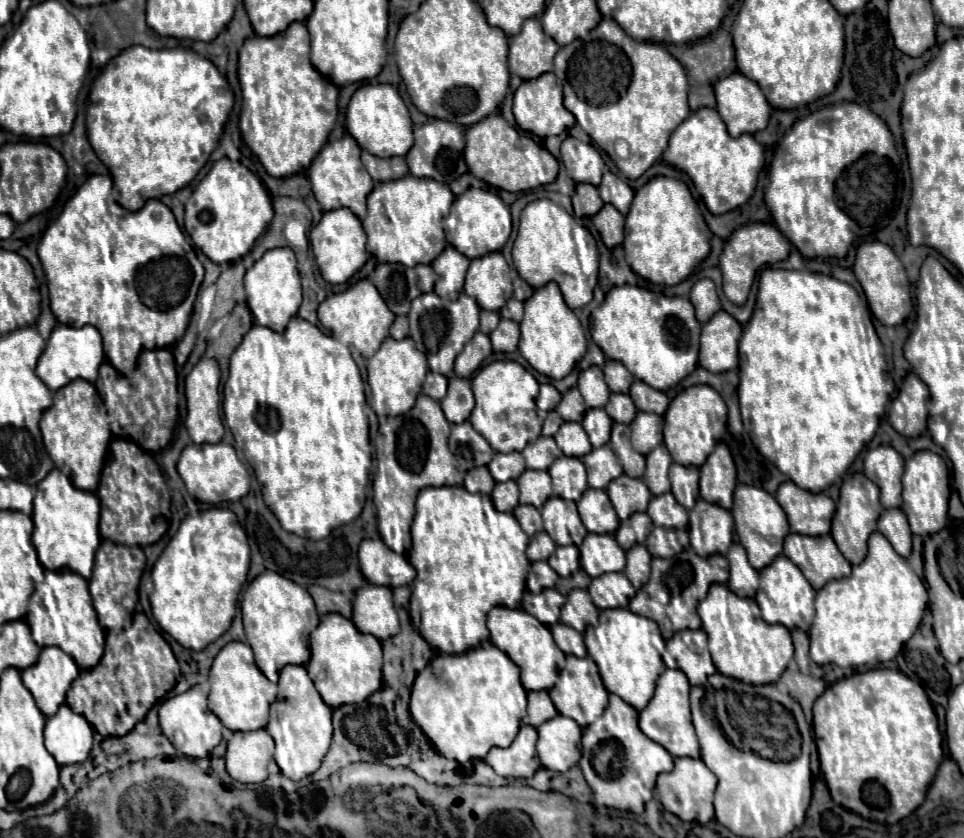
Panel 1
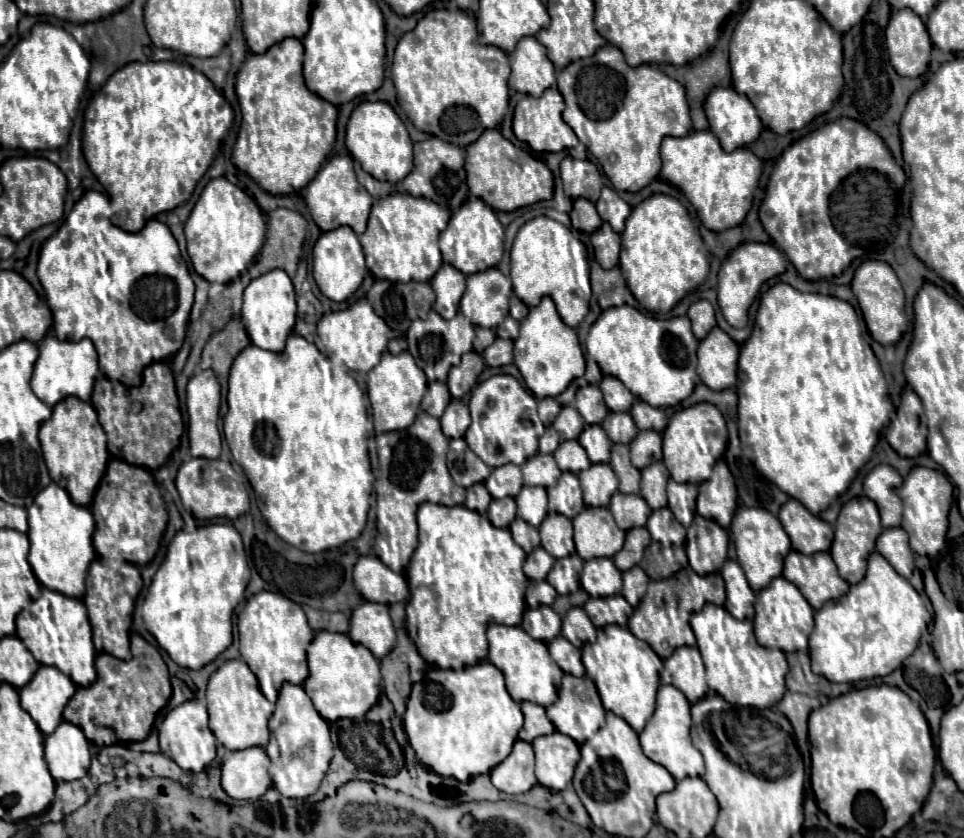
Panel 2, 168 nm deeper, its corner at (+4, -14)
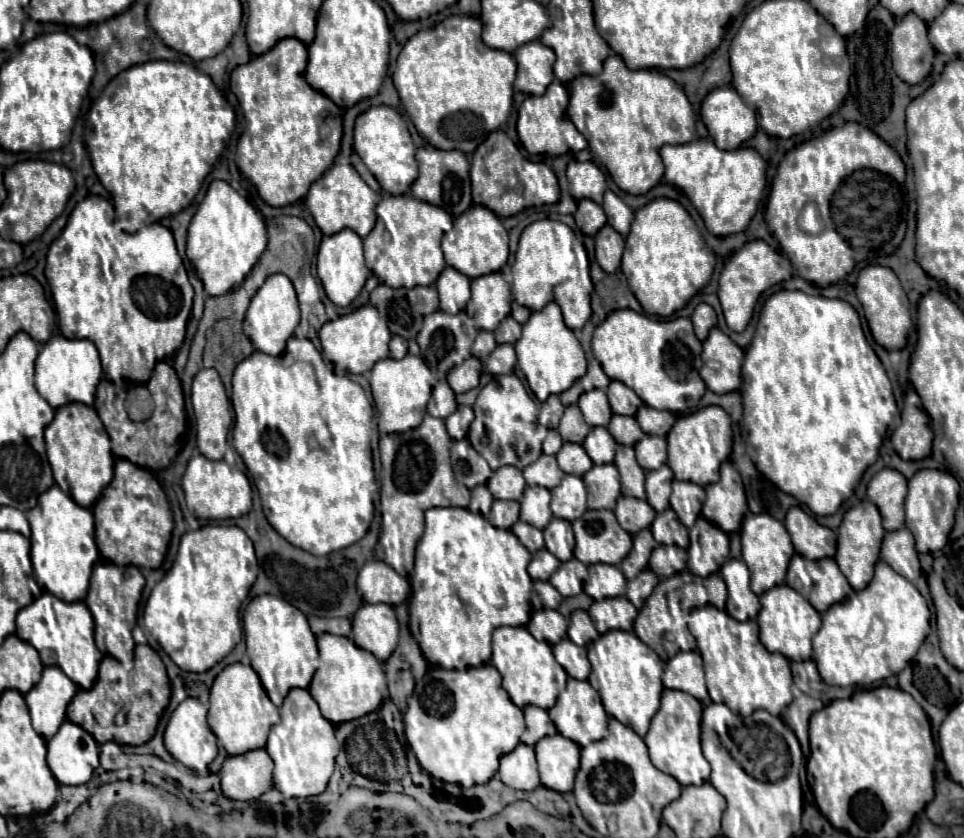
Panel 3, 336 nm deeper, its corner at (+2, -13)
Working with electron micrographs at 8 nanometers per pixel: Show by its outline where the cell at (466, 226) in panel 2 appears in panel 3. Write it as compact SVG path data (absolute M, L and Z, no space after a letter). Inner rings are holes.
M472 205L462 217L454 219L454 227L442 239L442 253L450 267L458 269L466 277L482 277L486 273L500 271L508 261L508 231L500 219L482 205Z

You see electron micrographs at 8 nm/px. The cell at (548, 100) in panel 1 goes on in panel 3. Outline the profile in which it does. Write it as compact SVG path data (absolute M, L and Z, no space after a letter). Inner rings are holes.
M552 81L542 97L526 97L518 112L518 137L529 154L558 157L566 153L578 153L588 147L582 133L578 133L574 123L568 119L568 99L568 87L560 81Z

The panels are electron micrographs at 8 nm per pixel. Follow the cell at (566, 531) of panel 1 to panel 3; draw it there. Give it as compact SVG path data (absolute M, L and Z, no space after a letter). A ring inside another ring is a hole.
M554 517L550 525L544 529L544 541L546 541L546 549L554 553L554 557L558 557L560 561L572 559L574 535L572 535L572 525L568 521Z

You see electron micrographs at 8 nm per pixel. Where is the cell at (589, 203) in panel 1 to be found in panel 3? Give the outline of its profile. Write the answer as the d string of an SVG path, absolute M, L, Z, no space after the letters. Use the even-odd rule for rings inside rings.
M578 201L574 219L584 235L596 235L606 225L606 213L600 205L594 205L594 201Z

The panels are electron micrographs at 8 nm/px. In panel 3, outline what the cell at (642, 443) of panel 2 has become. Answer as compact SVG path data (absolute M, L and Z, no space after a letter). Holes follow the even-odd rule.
M644 435L642 441L634 445L634 449L636 449L638 465L642 465L642 469L646 471L658 469L666 463L666 439L664 437Z

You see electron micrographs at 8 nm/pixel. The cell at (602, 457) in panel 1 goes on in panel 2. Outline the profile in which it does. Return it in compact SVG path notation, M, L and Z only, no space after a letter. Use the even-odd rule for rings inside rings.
M592 464L578 478L588 506L608 506L608 498L618 490L618 478L610 464Z

